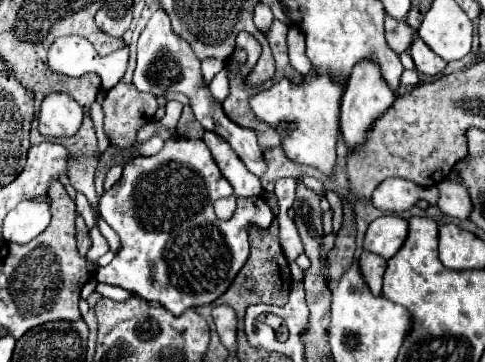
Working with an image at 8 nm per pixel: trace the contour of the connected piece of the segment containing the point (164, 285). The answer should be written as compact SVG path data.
M169 139L157 155L133 157L125 163L121 179L99 199L99 215L119 235L121 247L107 267L97 269L95 279L101 283L119 285L133 295L141 295L147 301L155 299L175 315L191 307L213 303L227 291L227 287L247 261L249 243L243 243L243 239L247 235L249 223L269 227L275 219L265 199L257 199L255 203L255 199L251 197L237 197L237 209L233 217L227 221L217 219L213 203L231 195L233 189L229 181L221 175L203 139Z

